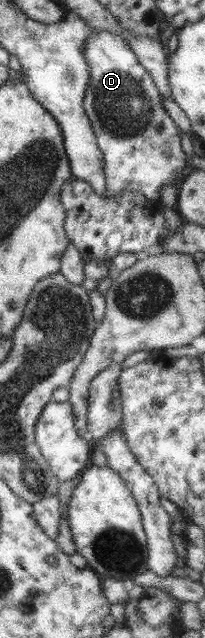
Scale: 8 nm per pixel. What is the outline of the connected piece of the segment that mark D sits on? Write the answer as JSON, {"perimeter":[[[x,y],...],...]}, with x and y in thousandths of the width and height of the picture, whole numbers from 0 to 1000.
{"perimeter":[[[459,45],[429,56],[410,89],[439,111],[439,129],[405,154],[405,168],[512,252],[522,295],[507,307],[566,312],[595,303],[683,303],[717,315],[776,315],[780,296],[820,287],[868,292],[883,282],[863,285],[859,281],[912,260],[907,241],[878,229],[888,205],[800,172],[790,154],[741,119],[712,113],[712,105],[673,97],[649,77],[634,77],[600,58],[502,45]]]}

